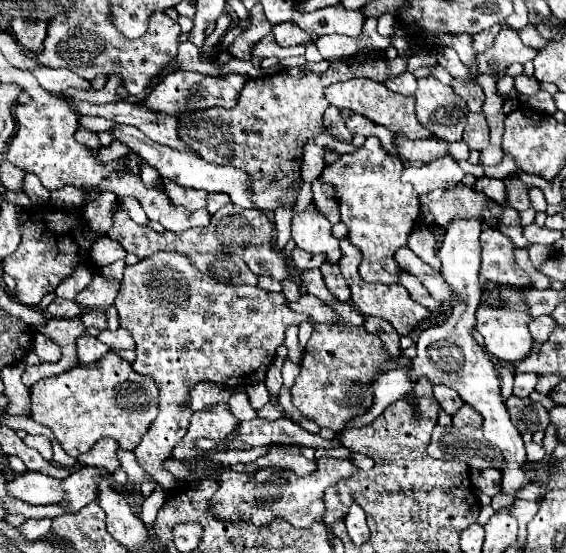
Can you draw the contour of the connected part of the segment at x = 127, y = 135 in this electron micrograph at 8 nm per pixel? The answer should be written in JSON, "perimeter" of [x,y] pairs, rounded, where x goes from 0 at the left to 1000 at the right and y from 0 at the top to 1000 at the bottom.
{"perimeter":[[[207,224],[203,231],[193,231],[189,235],[193,242],[200,242],[203,253],[224,260],[231,271],[246,275],[256,293],[263,300],[270,300],[288,322],[302,322],[309,325],[313,333],[320,336],[330,336],[330,340],[355,340],[355,344],[366,344],[366,347],[398,347],[408,354],[408,365],[426,373],[426,376],[443,376],[451,373],[443,365],[447,351],[443,351],[443,336],[440,336],[440,315],[429,311],[429,307],[419,307],[415,300],[383,300],[383,297],[369,297],[362,293],[359,286],[352,286],[348,278],[327,278],[327,275],[316,275],[316,271],[306,271],[306,268],[295,268],[295,264],[284,264],[277,257],[270,257],[267,250],[260,250],[249,235],[242,235],[239,228],[224,228],[224,224]]]}

